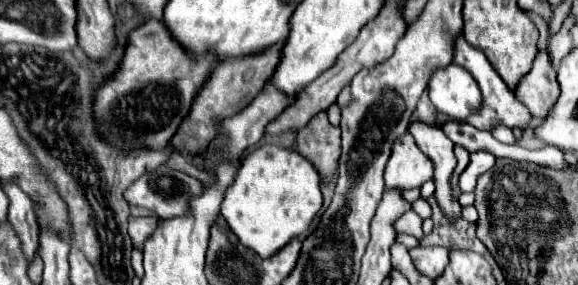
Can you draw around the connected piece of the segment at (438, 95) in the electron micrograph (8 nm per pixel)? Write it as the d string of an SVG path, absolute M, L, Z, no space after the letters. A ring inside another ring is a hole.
M448 64L432 74L430 84L430 100L438 112L454 118L466 120L472 112L480 110L480 88L472 74L458 64Z

